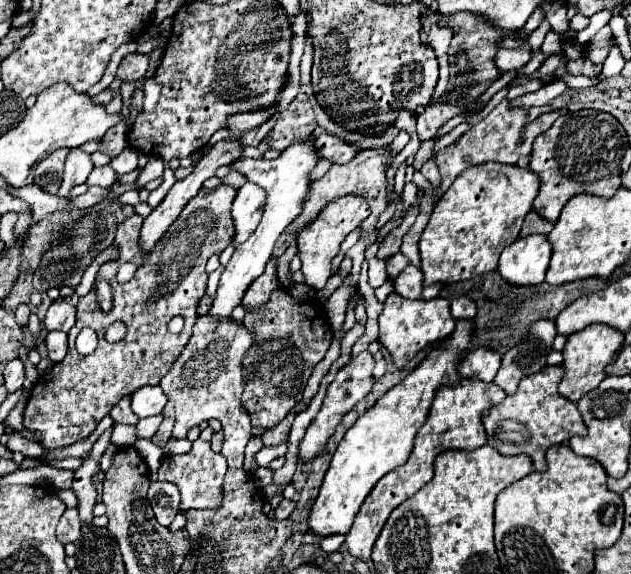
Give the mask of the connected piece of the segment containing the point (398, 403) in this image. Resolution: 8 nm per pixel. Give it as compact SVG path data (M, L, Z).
M458 320L454 334L446 338L438 350L432 350L430 356L422 362L422 366L410 372L408 378L404 378L398 386L388 390L374 404L374 408L364 412L358 418L358 422L346 432L344 440L338 444L334 452L330 468L320 486L320 494L310 510L308 526L312 534L320 538L332 536L332 534L348 534L362 502L370 494L370 488L374 488L374 484L384 474L406 464L412 452L414 436L428 418L438 386L456 384L460 380L460 374L456 368L460 364L462 352L470 346L472 326L474 324L468 320Z

